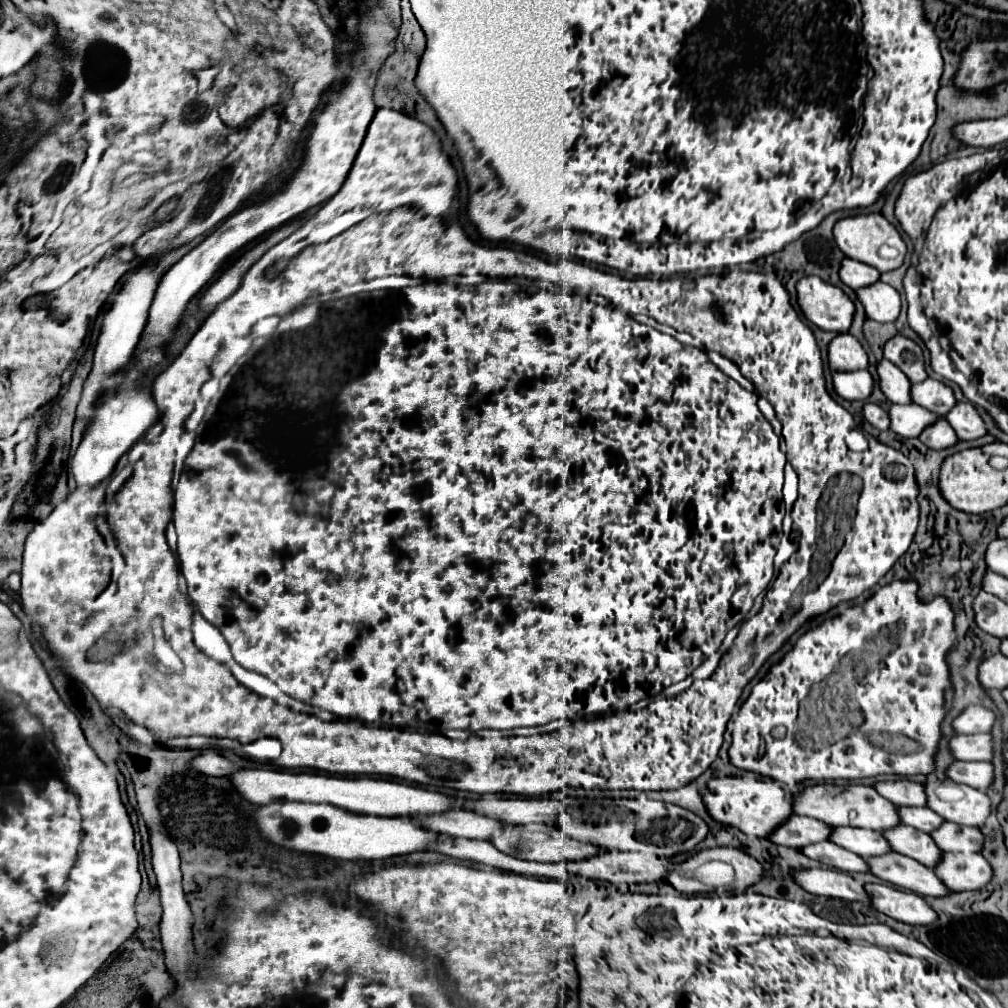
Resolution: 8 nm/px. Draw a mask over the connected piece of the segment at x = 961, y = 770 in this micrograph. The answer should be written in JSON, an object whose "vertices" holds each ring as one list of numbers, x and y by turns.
{"vertices":[[955,760,949,766,947,776,953,782,967,784,967,786,973,786,977,790,989,790,991,784,993,784,993,764,991,762,961,762,961,760]]}

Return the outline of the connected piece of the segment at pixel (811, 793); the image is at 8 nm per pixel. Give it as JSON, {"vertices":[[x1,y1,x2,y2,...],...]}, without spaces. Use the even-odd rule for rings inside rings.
{"vertices":[[833,784,811,786,793,800,793,812,799,816,817,818,821,822,827,822,829,826,853,826,853,828,869,828,877,832,891,830,893,826,901,824,897,806,889,802,887,798,883,798,881,794,877,794,873,786,861,786,861,784,849,784,845,788,835,788],[869,818,875,818,875,820,869,820]]}

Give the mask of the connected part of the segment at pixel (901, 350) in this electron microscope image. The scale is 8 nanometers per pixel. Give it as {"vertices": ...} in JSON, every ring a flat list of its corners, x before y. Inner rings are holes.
{"vertices":[[897,334,897,336,893,336,893,338,885,344,883,354,885,354,885,358,891,360,897,368,901,368,913,384,923,382,923,380,929,378,927,372,925,372,923,348,921,348,917,342,909,340,909,338,901,336,901,334]]}

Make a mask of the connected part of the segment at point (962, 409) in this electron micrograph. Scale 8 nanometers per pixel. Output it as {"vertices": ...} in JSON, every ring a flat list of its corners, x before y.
{"vertices":[[971,402,957,404,947,414,947,422,953,426,953,430,957,432,957,436,961,440,977,440,977,438,987,434,985,422,983,422,981,414,977,412,977,408]]}

